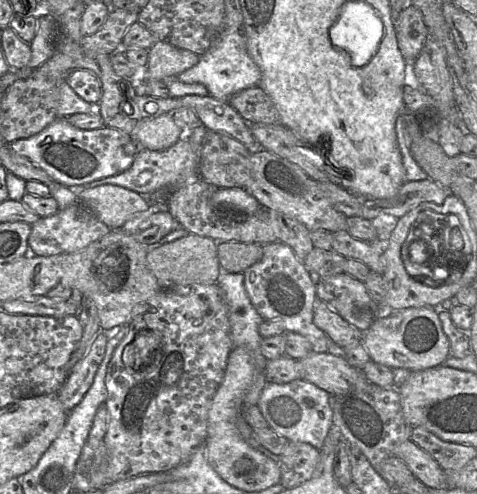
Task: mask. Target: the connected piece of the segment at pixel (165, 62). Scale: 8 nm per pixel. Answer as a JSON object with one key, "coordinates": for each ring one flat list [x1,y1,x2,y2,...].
{"coordinates":[[158,41,149,49,146,67,129,78,129,80,131,80,136,92,136,88,142,86,146,81,162,81,177,77,195,66,199,62,199,57,189,50,180,49,169,43]]}

